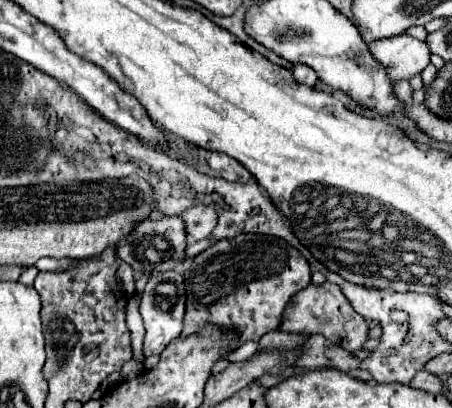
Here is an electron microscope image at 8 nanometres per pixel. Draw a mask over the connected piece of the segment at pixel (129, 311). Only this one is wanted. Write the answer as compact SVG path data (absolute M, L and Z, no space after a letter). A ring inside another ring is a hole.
M135 292L132 297L129 298L126 306L126 324L128 324L128 330L132 334L132 350L134 350L134 358L138 362L144 362L144 356L142 356L142 340L144 340L144 326L142 326L142 318L140 318L139 312L140 298Z

